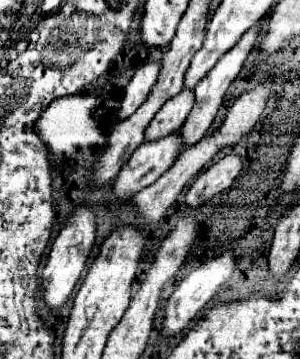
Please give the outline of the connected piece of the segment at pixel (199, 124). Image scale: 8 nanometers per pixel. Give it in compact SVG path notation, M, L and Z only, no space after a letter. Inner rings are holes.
M259 20L257 22L257 26L253 26L249 32L245 32L243 34L243 38L225 54L225 58L221 58L215 66L213 66L213 70L197 84L197 88L195 88L195 104L193 104L193 110L189 112L189 116L187 116L187 120L185 120L185 124L181 126L181 130L179 130L179 136L181 136L181 144L183 144L183 148L191 148L191 146L195 146L205 134L207 134L207 130L211 128L211 124L213 124L213 120L215 120L215 116L217 116L217 110L219 110L219 106L221 106L221 102L223 102L223 94L225 94L225 90L229 88L229 84L237 78L237 74L239 74L239 70L243 68L243 62L245 62L245 58L249 56L249 52L255 48L255 38L259 36L259 28L261 28L261 24L263 24L263 20Z

